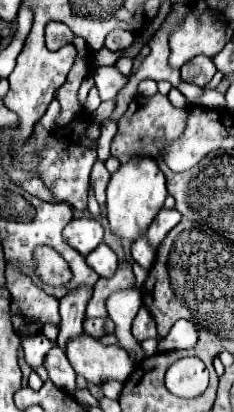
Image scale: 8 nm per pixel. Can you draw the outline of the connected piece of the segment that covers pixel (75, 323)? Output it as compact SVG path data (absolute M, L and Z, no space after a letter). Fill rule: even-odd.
M80 287L80 291L74 291L70 295L66 295L64 299L60 299L60 333L58 333L58 347L66 349L68 341L84 335L82 331L82 321L84 321L84 311L86 311L86 303L90 299L92 291Z

